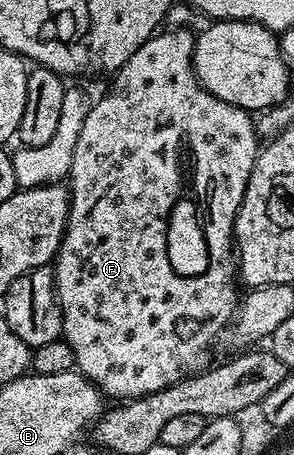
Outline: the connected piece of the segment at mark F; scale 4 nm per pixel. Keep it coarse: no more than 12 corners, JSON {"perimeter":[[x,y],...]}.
{"perimeter":[[158,30],[75,144],[52,264],[117,401],[239,310],[250,112]]}

